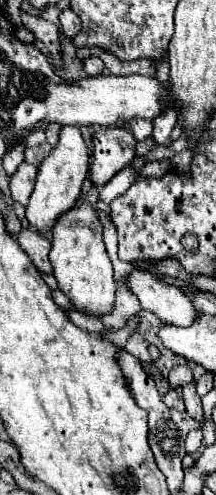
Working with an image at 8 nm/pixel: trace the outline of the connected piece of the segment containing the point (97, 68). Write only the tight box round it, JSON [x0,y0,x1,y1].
[83,56,105,76]

